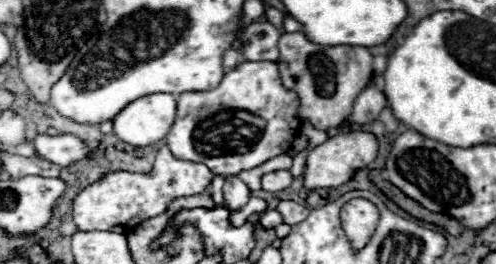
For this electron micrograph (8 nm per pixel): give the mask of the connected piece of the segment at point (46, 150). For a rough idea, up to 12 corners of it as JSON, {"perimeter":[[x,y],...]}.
{"perimeter":[[39,134],[35,152],[69,166],[87,156],[87,146],[73,134]]}

